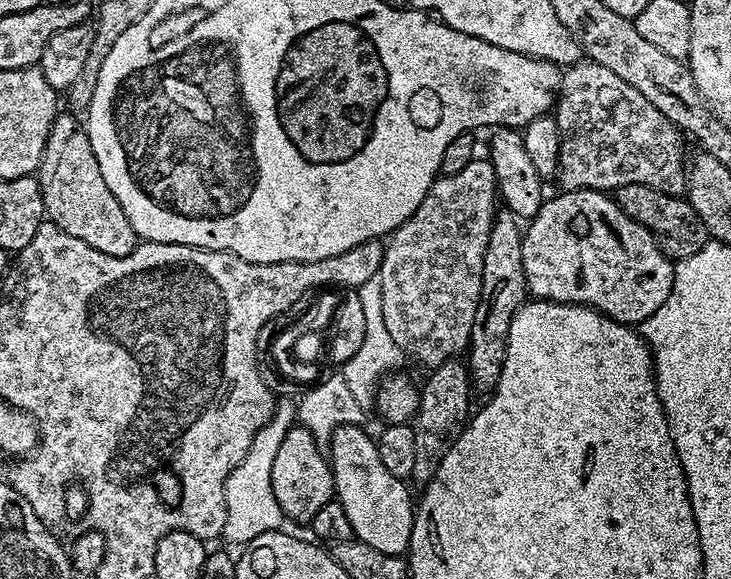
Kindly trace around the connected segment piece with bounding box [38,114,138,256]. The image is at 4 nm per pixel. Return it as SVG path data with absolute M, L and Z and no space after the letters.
M57 115L55 122L50 126L50 134L46 138L38 169L47 219L66 230L66 234L82 238L86 246L102 250L102 254L130 254L138 243L134 226L130 226L126 210L118 206L118 198L110 194L110 186L106 186L102 170L98 170L98 158L94 158L94 146L90 146L87 127L81 121L79 124L75 115L67 115Z

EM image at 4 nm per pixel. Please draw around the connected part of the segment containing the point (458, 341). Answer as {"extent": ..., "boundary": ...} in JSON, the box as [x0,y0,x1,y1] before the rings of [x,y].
{"extent":[378,158,498,369],"boundary":[[[473,158],[469,164],[462,166],[462,170],[458,170],[458,174],[437,176],[436,181],[430,186],[426,198],[422,198],[418,210],[414,210],[414,214],[410,214],[407,222],[387,237],[378,277],[382,290],[382,322],[386,322],[386,330],[390,334],[390,338],[394,338],[394,342],[400,347],[400,351],[404,353],[405,357],[412,359],[413,356],[418,363],[425,364],[425,369],[437,368],[442,362],[459,357],[467,349],[470,330],[474,326],[474,314],[478,310],[478,302],[482,294],[482,262],[486,258],[486,246],[490,242],[490,230],[492,223],[496,220],[497,211],[498,193],[492,162],[487,158]]]}

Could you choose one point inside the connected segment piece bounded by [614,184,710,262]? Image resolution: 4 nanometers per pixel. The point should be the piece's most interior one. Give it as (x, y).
(674, 223)

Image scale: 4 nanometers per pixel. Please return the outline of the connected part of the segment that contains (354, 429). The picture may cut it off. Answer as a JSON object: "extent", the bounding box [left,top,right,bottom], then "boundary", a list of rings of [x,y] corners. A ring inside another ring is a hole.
{"extent":[326,425,414,556],"boundary":[[[340,425],[332,432],[332,439],[328,441],[326,447],[326,455],[332,465],[332,481],[336,487],[334,499],[342,506],[342,510],[346,510],[346,518],[352,527],[352,535],[355,539],[362,541],[366,546],[374,546],[374,550],[382,550],[382,554],[390,554],[391,556],[404,556],[408,550],[410,542],[410,534],[412,533],[412,518],[414,515],[414,496],[408,493],[408,484],[399,480],[394,474],[390,474],[390,470],[386,470],[386,465],[382,462],[382,457],[378,454],[378,446],[375,439],[364,433],[365,429],[358,425]]]}

